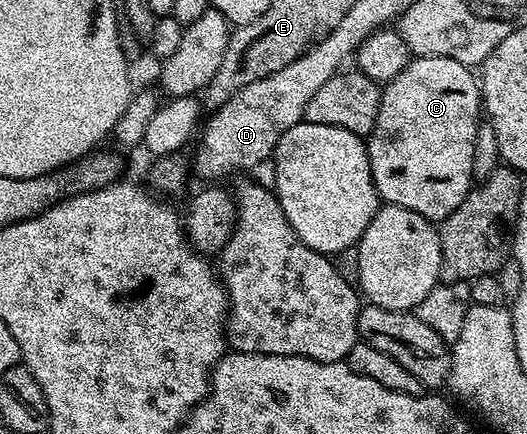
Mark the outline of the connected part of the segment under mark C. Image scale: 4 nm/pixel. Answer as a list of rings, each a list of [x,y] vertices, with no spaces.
[[[412,57],[398,76],[383,86],[377,124],[366,135],[371,175],[384,203],[409,208],[432,224],[438,224],[465,200],[473,179],[473,144],[481,125],[481,82],[472,67],[452,58]]]

